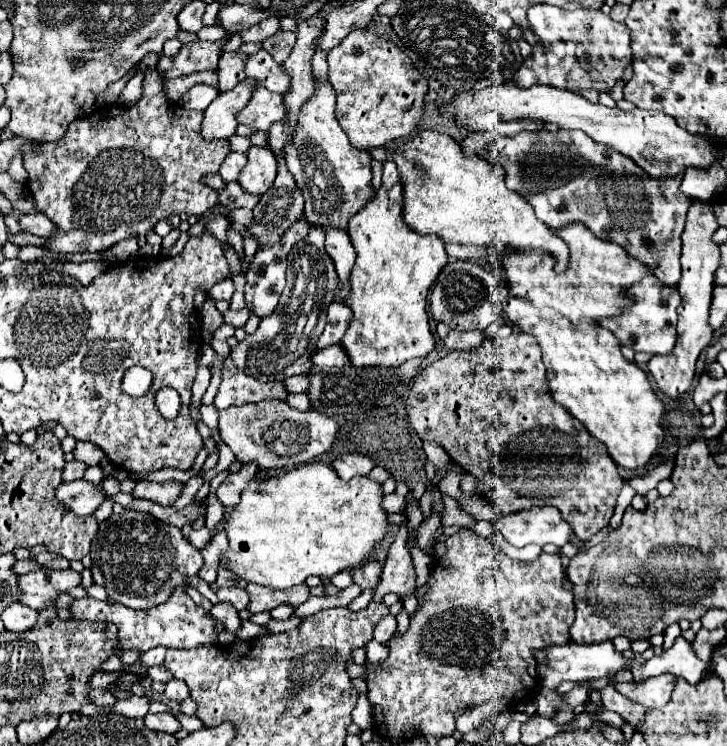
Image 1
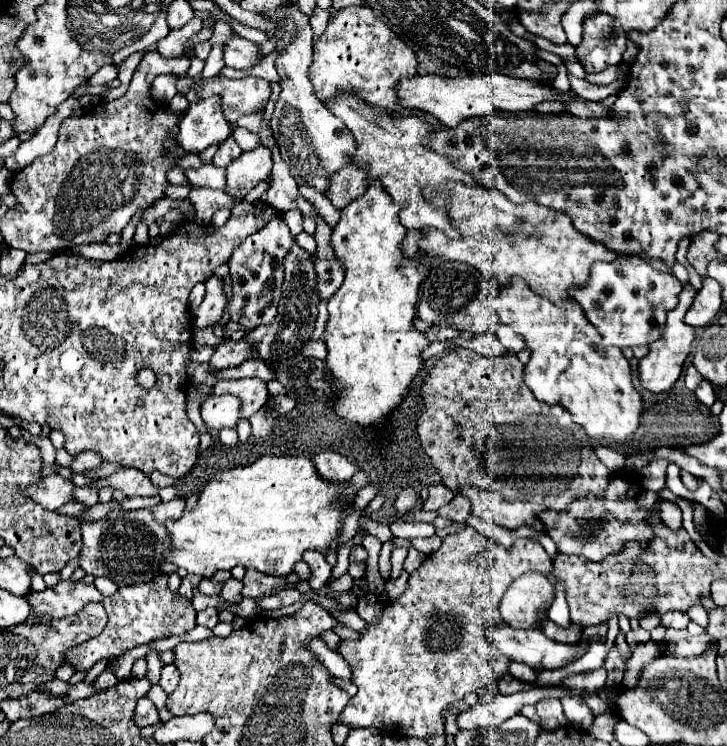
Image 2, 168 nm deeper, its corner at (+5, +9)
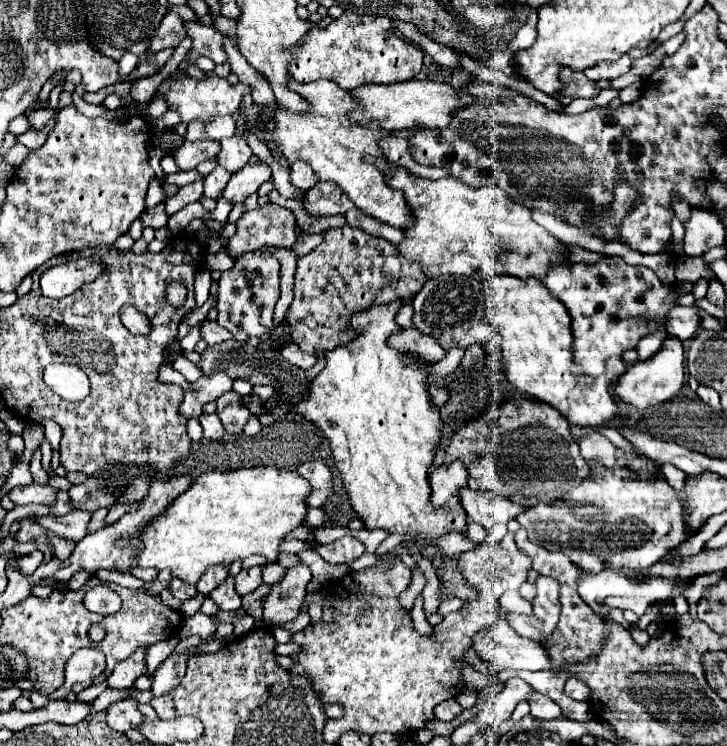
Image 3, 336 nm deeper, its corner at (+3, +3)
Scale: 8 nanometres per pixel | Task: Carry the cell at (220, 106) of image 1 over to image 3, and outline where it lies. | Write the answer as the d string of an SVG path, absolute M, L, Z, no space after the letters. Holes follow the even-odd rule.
M184 140L182 148L176 150L174 160L178 170L194 170L200 162L216 158L220 150L220 142L214 140L202 140L202 142L190 142Z

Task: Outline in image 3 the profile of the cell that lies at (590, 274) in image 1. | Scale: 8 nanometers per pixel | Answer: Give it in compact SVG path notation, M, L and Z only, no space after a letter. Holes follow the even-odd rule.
M366 158L366 162L378 166L392 190L404 192L414 224L404 230L404 240L398 244L398 250L404 258L420 262L426 278L460 274L482 282L502 272L508 276L542 280L550 266L568 260L564 244L538 226L530 210L506 196L498 186L470 188L452 176L426 180L384 158Z

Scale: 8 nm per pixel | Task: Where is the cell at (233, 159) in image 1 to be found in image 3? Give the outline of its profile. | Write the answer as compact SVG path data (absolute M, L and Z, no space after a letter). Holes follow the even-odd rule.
M240 136L224 138L220 142L220 146L222 148L220 148L220 154L216 156L216 160L218 160L220 166L224 166L226 170L232 170L232 172L240 170L252 156L252 150L250 150L248 142Z

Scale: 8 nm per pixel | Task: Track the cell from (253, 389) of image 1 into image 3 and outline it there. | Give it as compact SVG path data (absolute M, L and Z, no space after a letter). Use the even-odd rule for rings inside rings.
M232 390L226 392L222 398L218 398L218 416L222 426L226 428L228 434L242 434L244 424L248 422L248 418L252 416L242 404L240 404L240 396L234 394Z

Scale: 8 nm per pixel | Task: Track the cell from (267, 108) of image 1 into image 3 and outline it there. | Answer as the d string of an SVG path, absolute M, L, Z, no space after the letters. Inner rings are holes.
M174 70L164 82L156 88L154 96L162 96L168 104L168 110L174 110L180 114L182 122L192 122L192 120L210 120L214 114L234 114L240 108L240 100L244 94L250 94L250 88L244 84L232 86L226 78L220 76L210 76L206 80L194 80L186 72Z

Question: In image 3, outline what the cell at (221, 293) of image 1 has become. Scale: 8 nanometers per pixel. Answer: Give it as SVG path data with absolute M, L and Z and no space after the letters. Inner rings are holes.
M206 320L206 322L202 324L202 338L204 338L210 346L214 346L214 344L220 344L220 342L224 342L224 340L230 340L232 334L230 334L228 330L222 330L222 326L218 326L216 322Z

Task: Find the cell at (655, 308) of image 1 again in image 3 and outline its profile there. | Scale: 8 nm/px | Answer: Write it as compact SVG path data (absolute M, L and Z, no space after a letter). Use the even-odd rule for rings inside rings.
M604 256L596 264L560 264L560 266L550 266L546 272L546 278L542 284L550 290L554 298L558 298L570 318L572 318L572 356L574 356L574 374L586 374L586 376L600 376L600 368L604 368L604 362L610 356L622 356L626 350L636 348L638 340L644 338L646 334L652 334L656 330L666 330L662 322L666 322L666 310L670 306L676 306L674 300L680 296L674 286L666 286L658 280L658 276L644 268L644 266L630 266L618 256Z

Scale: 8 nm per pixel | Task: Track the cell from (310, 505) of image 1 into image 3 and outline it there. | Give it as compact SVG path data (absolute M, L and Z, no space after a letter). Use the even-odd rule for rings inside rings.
M242 468L230 472L206 472L200 474L192 486L174 498L168 508L152 518L146 528L142 528L136 536L120 538L116 546L140 548L138 566L140 568L156 568L156 570L172 570L172 576L196 584L208 566L218 562L232 564L236 558L248 558L252 554L264 554L270 562L278 558L278 546L282 538L300 526L306 518L304 498L310 494L310 484L296 472L284 468Z

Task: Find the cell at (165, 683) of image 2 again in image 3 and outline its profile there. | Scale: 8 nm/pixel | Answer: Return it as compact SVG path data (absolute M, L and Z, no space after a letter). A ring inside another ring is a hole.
M172 652L154 672L152 694L162 696L162 694L168 694L170 690L174 690L174 686L178 686L178 682L186 674L186 664L188 664L188 654Z

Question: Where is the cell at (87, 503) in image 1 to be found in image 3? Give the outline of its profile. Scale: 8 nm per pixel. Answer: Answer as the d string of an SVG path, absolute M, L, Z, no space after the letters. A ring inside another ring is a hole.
M32 482L30 486L16 486L8 492L8 498L18 504L18 506L24 506L24 504L52 504L56 500L56 488L52 486L42 486L42 484L36 484Z

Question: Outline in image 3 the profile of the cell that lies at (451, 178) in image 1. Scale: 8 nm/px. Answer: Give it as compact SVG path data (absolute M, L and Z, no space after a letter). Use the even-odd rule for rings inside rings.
M290 80L288 88L308 100L310 112L296 114L296 112L276 106L274 130L266 132L262 130L262 120L260 120L262 106L252 104L250 108L240 110L240 114L246 118L250 132L266 144L276 144L278 154L286 158L288 166L292 166L298 160L308 162L320 182L338 184L338 188L342 188L348 194L348 198L356 204L356 208L360 208L362 212L400 230L410 226L412 214L408 212L402 192L390 190L382 178L382 172L374 164L362 160L364 156L382 156L376 142L382 136L390 136L390 132L374 132L370 128L360 128L356 122L350 122L346 112L354 108L354 98L350 96L350 92L334 86L334 82L316 80L310 84L300 84L296 80Z

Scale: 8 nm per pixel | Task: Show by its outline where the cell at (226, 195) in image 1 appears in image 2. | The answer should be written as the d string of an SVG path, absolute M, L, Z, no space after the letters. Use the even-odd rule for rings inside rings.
M206 164L198 170L186 170L186 176L188 180L192 182L194 188L200 188L200 186L206 186L206 188L218 188L218 190L224 190L226 188L226 170L224 168L216 168L214 164Z

